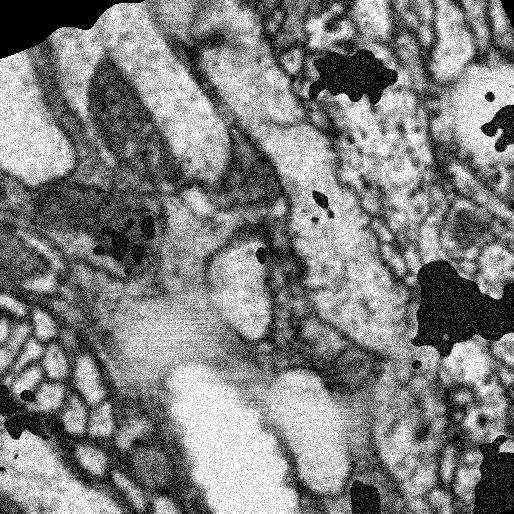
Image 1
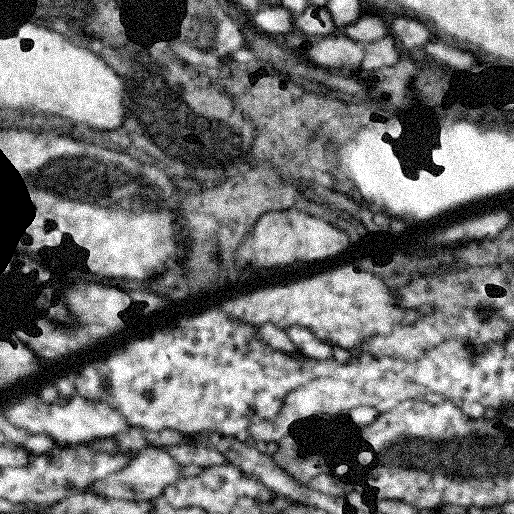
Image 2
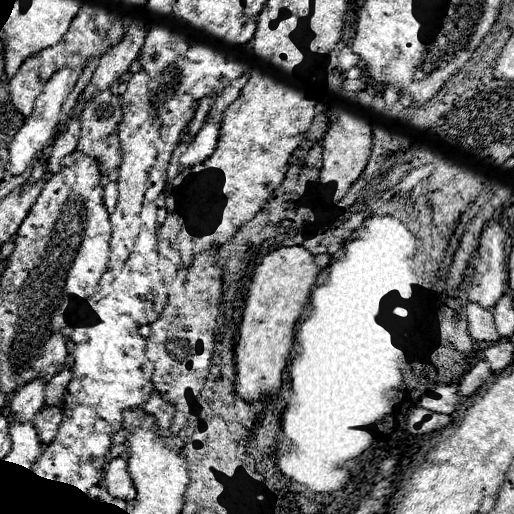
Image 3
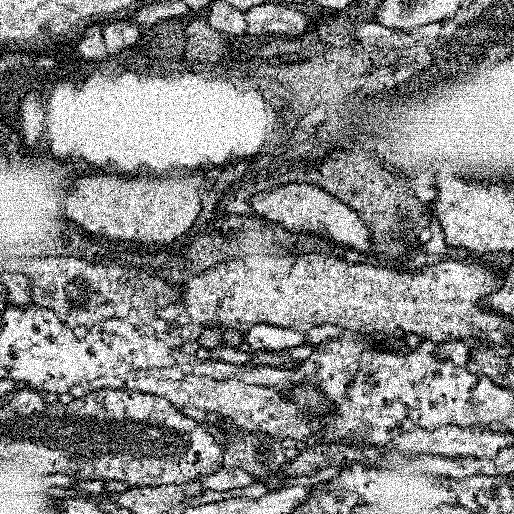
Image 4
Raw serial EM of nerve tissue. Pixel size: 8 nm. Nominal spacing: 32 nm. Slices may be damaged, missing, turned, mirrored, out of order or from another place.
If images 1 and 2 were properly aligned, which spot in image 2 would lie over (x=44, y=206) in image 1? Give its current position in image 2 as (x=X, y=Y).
(x=150, y=84)

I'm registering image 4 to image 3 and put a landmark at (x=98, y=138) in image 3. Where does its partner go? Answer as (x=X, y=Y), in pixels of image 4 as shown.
(x=237, y=446)

